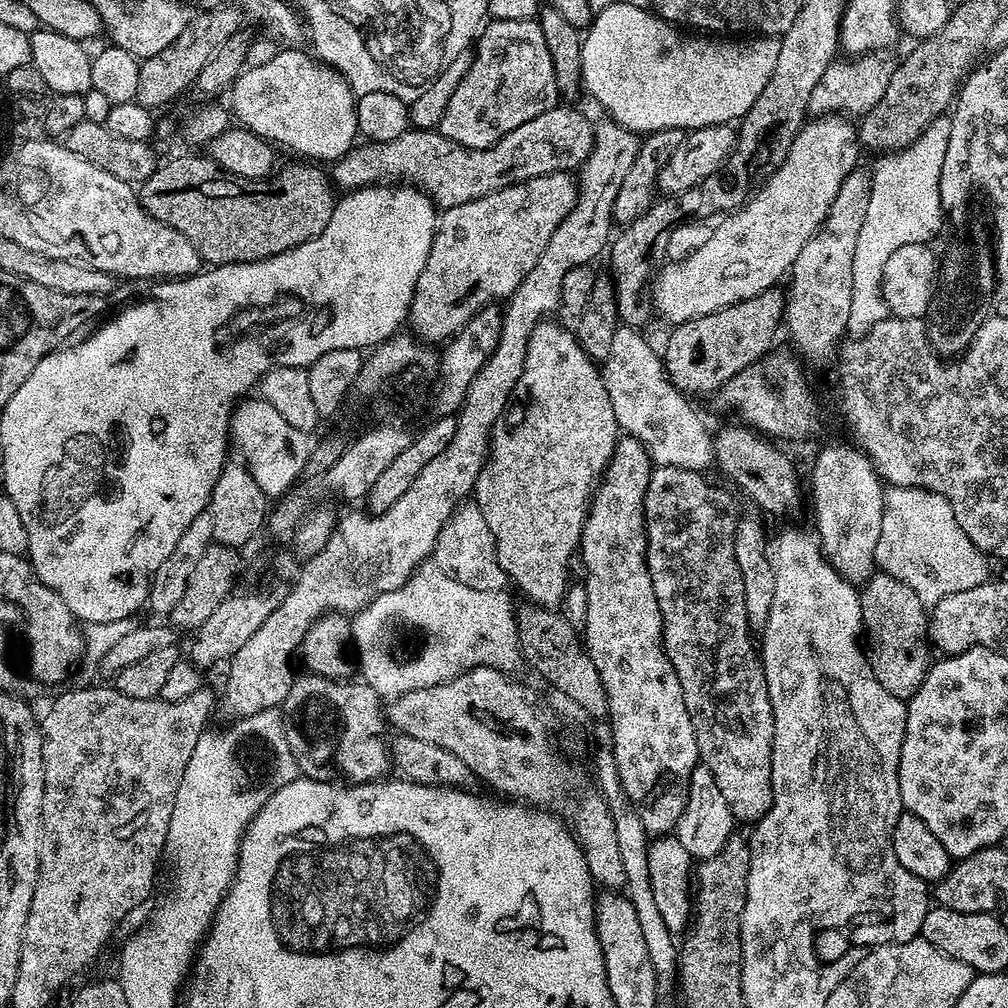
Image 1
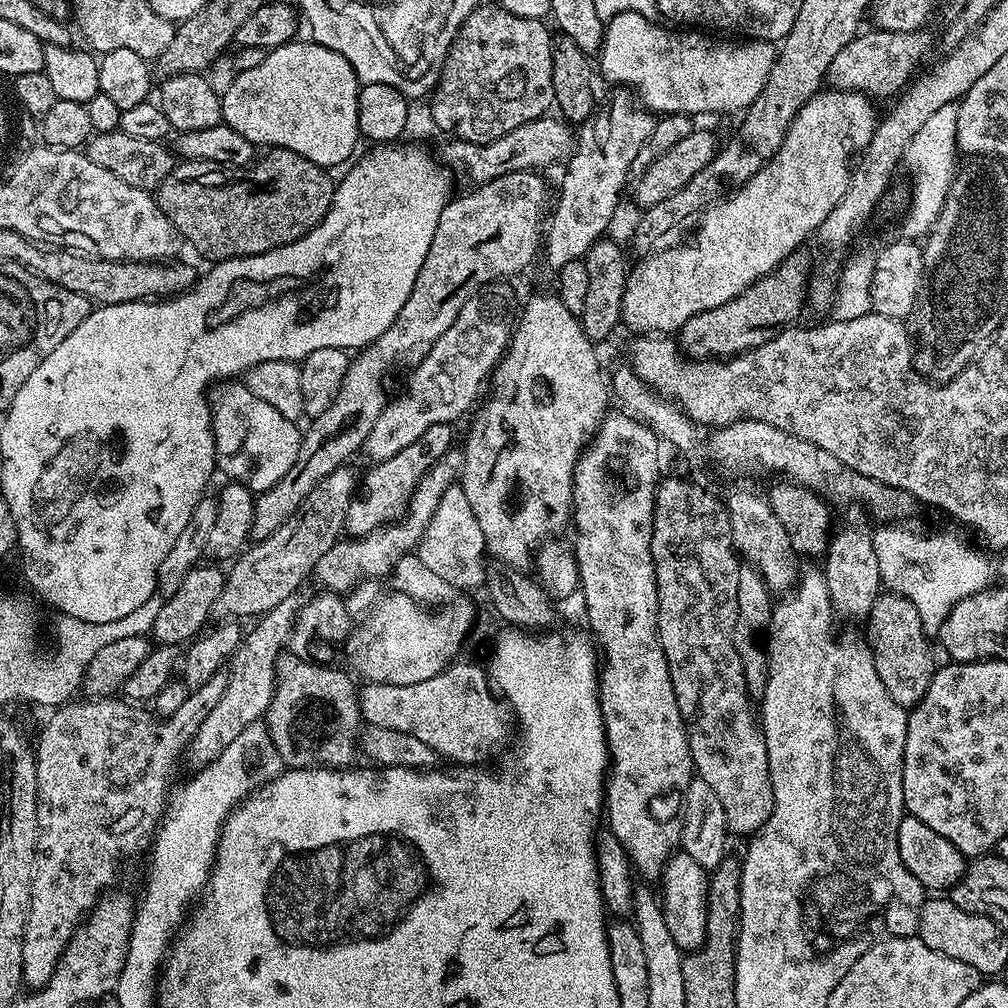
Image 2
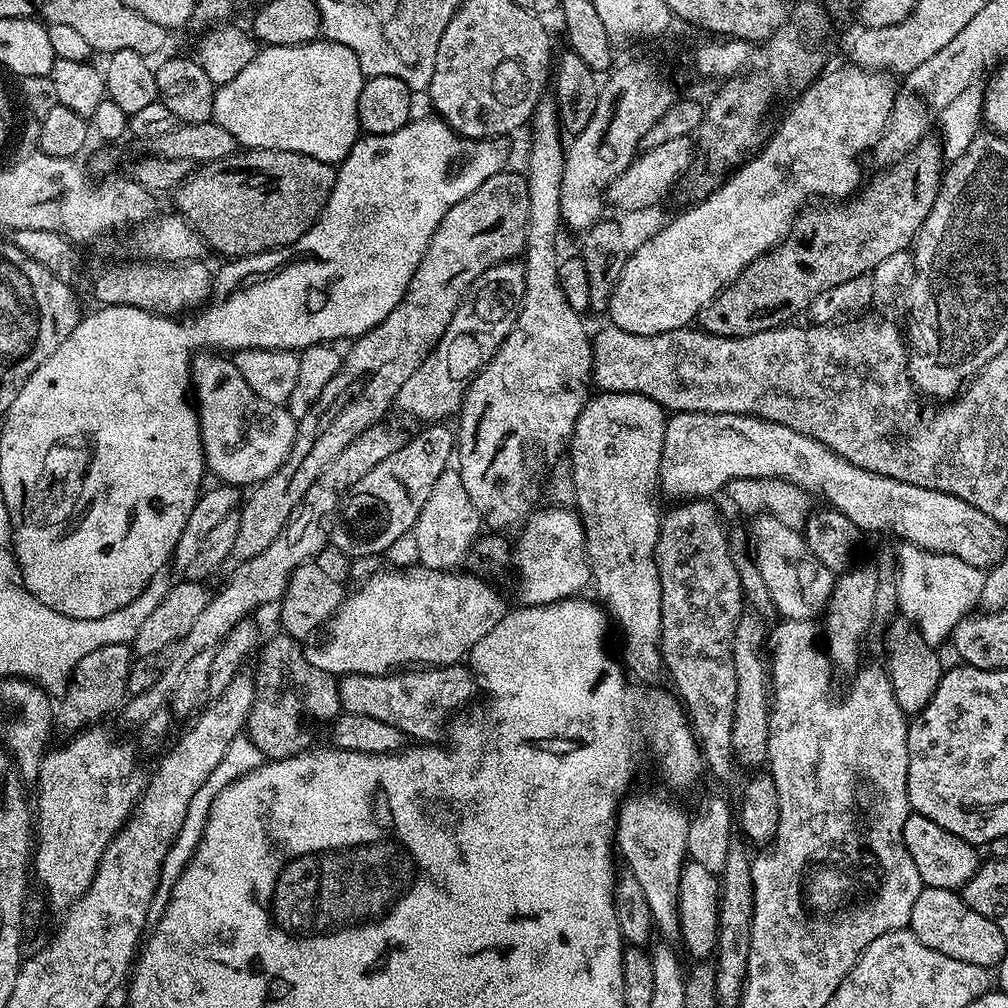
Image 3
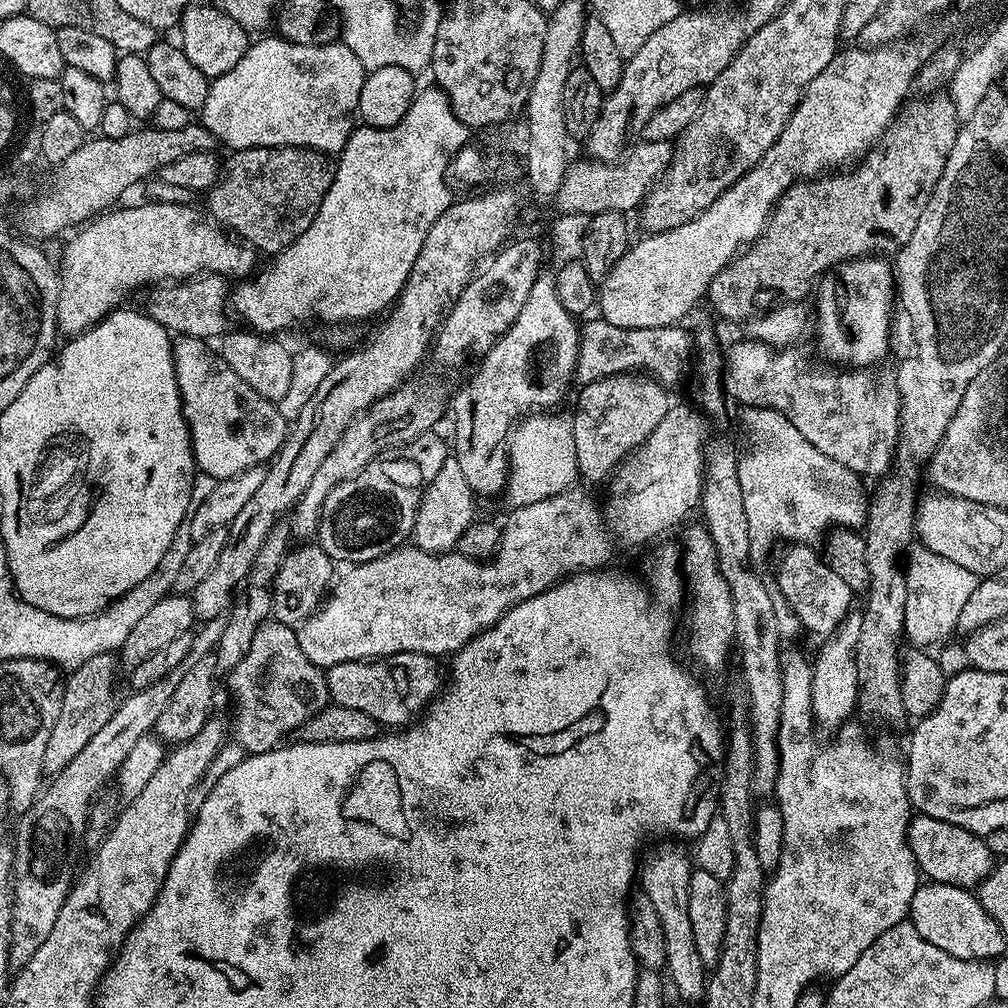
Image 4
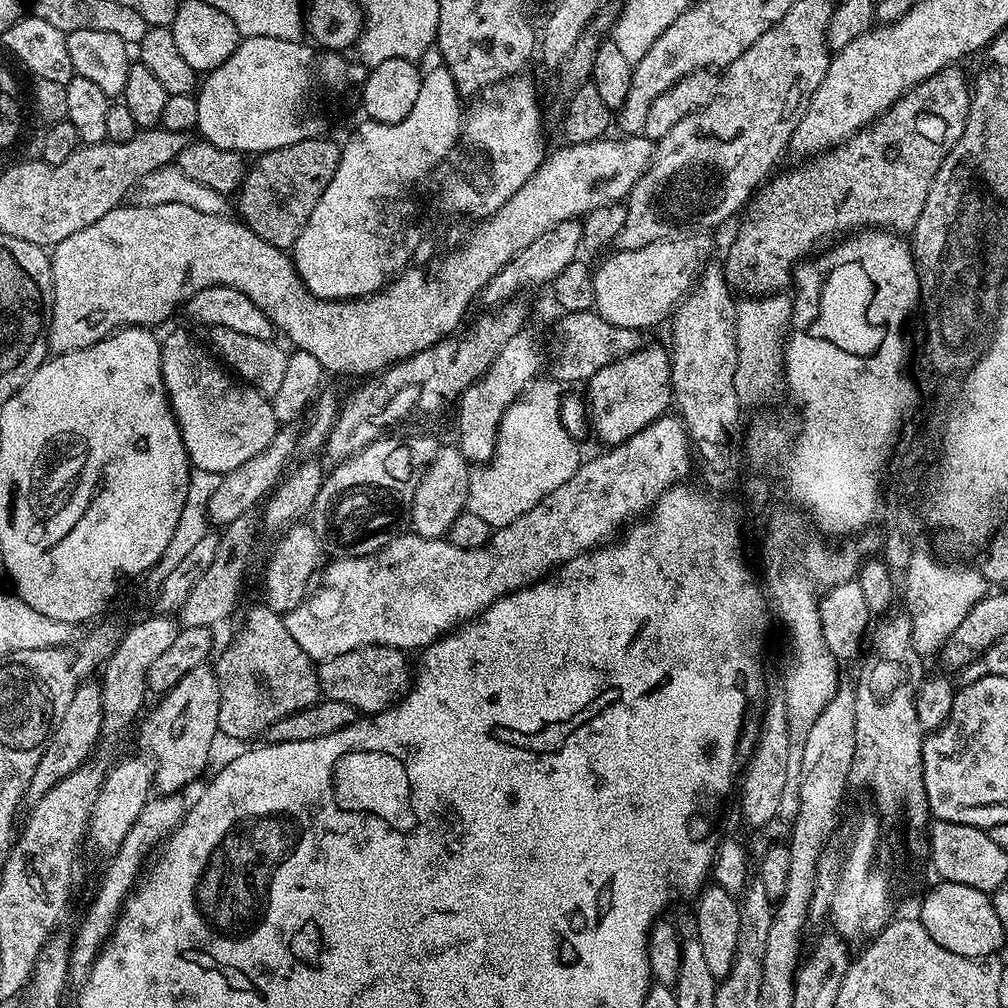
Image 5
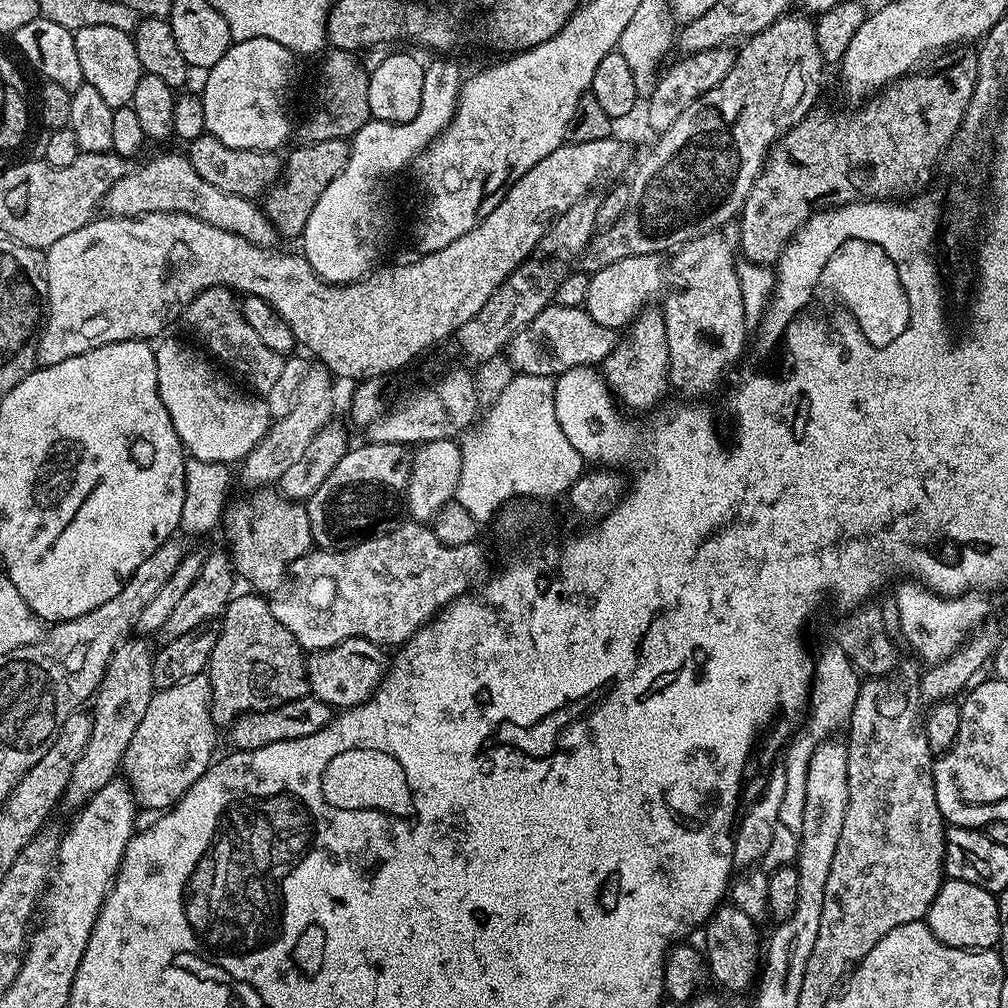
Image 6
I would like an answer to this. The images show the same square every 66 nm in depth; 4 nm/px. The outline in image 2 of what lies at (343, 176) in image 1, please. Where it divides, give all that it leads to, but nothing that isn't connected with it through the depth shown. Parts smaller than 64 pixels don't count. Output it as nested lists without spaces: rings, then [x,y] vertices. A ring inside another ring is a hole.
[[[545,114],[510,130],[502,138],[491,140],[489,144],[475,144],[469,140],[455,138],[447,142],[449,144],[442,145],[440,152],[438,151],[439,159],[453,173],[461,172],[466,179],[473,180],[473,185],[479,186],[511,172],[545,170],[544,168],[550,167],[555,160],[567,161],[574,147],[574,132],[563,119]]]

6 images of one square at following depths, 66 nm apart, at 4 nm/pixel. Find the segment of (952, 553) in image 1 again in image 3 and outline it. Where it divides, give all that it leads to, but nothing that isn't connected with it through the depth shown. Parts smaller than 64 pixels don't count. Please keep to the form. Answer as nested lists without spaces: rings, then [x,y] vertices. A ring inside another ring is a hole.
[[[907,542],[899,546],[901,548],[894,552],[898,565],[896,603],[899,611],[916,625],[926,643],[940,646],[951,637],[958,622],[979,605],[985,569],[970,566],[970,562],[962,562],[962,558],[950,554],[923,552]]]

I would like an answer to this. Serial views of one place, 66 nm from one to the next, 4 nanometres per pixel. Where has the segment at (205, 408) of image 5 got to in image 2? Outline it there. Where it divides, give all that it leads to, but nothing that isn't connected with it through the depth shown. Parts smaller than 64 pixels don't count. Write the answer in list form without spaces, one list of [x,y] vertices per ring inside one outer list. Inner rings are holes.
[[[220,382],[211,389],[210,403],[212,405],[212,429],[214,430],[214,442],[220,446],[224,440],[232,448],[240,444],[244,456],[223,457],[222,464],[228,467],[229,477],[244,478],[253,493],[259,494],[273,488],[279,482],[290,466],[298,458],[300,441],[302,439],[301,429],[297,421],[282,418],[274,406],[262,402],[254,394],[250,394],[247,383],[244,382]]]

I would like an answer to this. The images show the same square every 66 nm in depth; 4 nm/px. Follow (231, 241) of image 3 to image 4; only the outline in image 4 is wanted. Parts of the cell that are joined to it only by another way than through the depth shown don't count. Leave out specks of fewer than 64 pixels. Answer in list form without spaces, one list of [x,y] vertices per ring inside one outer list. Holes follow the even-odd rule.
[[[242,148],[229,156],[232,157],[223,165],[219,180],[206,193],[207,215],[221,228],[255,248],[257,253],[275,254],[284,251],[299,236],[306,234],[310,222],[314,222],[320,213],[322,198],[326,198],[334,183],[336,164],[333,157],[313,148]]]

